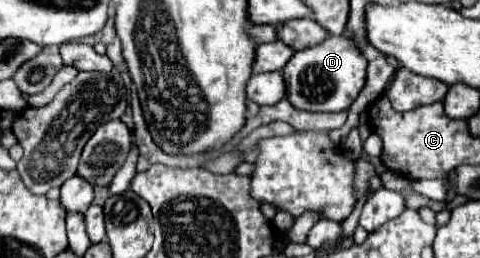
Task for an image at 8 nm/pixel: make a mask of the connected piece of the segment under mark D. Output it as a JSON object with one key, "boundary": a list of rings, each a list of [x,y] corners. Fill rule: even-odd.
{"boundary":[[[329,36],[325,42],[295,52],[285,64],[283,78],[287,84],[287,100],[305,112],[341,112],[347,110],[365,84],[367,60],[347,36]]]}

